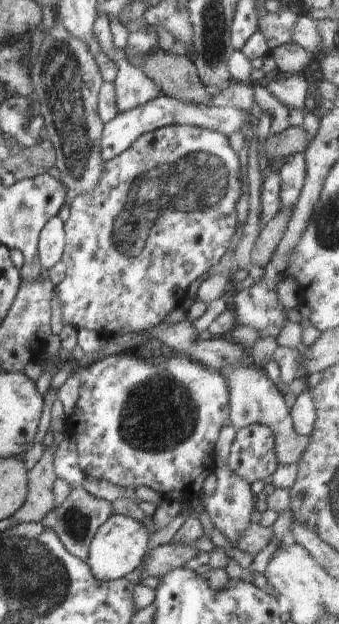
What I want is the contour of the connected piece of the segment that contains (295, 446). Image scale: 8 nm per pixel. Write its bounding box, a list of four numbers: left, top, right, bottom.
[220,365,310,465]

